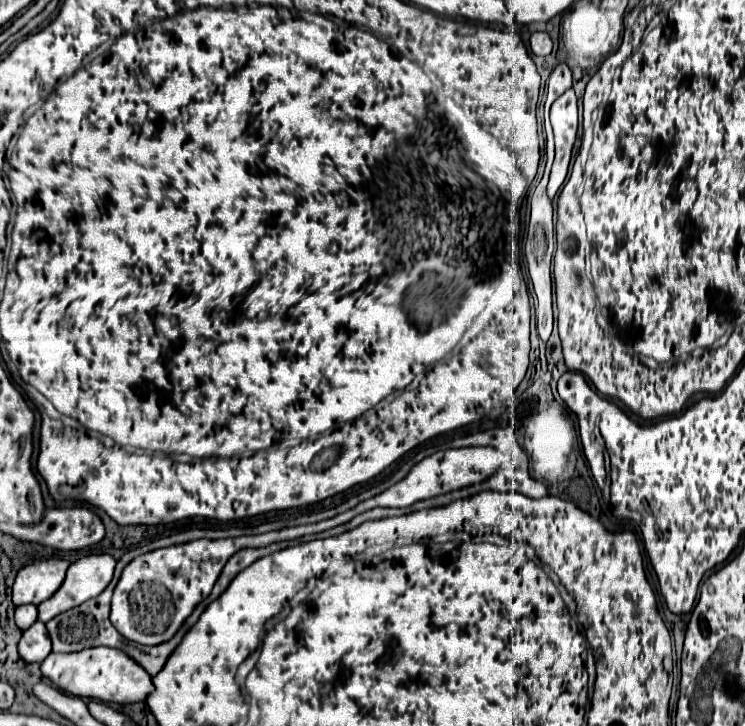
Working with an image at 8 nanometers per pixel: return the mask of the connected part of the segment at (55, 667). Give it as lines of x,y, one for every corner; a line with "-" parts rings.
92,647
78,653
50,653
42,663
42,675
48,677
60,691
80,697
84,701
102,703
138,703
146,701
148,693
154,691
152,677
132,657
112,647

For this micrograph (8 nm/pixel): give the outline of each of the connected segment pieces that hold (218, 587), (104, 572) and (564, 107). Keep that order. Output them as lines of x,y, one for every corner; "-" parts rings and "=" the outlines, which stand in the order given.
294,541
274,543
274,545
262,547
262,549
244,549
244,551
238,551
238,553
226,563
226,567
222,569
222,575
218,577
218,581
216,581
216,585
214,585
214,591
212,591
212,595
210,595
210,599
208,599
206,603
210,603
210,601
214,601
216,597
220,597
222,591
230,585
230,581
232,581
242,569
246,569
248,565
252,565
254,561
258,561
258,559
262,559
262,557
266,557
266,555
272,555
272,553
276,553
276,551
282,551
282,549
290,547
290,545
294,545
=
88,555
74,561
56,595
38,605
38,621
46,623
56,615
98,597
112,581
114,565
116,561
110,555
=
568,89
564,95
560,95
554,101
550,109
550,121
552,121
554,139
556,139
556,159
554,159
550,183
546,189
550,199
554,199
554,195
562,187
568,173
568,163
571,160
579,127
577,101
574,91

